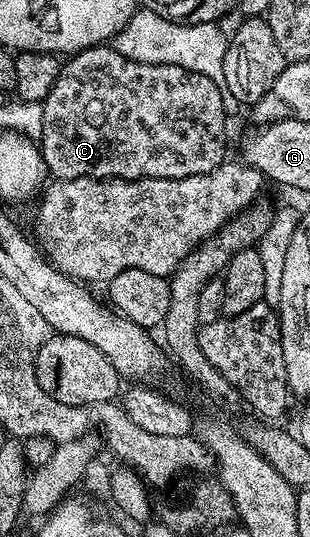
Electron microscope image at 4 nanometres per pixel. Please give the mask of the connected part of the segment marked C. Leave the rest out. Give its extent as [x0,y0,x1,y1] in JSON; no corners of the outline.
[38,44,228,180]

